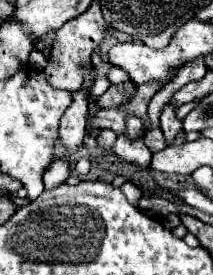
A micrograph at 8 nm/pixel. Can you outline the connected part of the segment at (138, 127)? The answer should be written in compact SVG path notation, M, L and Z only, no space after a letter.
M128 115L126 117L126 137L128 139L142 139L144 137L144 121L140 119L140 117L136 117L136 115Z

